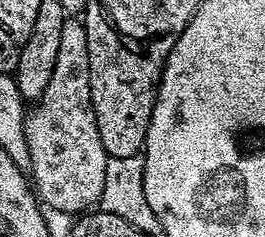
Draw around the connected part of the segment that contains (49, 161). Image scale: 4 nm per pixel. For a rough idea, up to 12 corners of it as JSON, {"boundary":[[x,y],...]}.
{"boundary":[[83,20],[27,110],[30,181],[73,215],[102,195],[109,156],[90,99]]}

